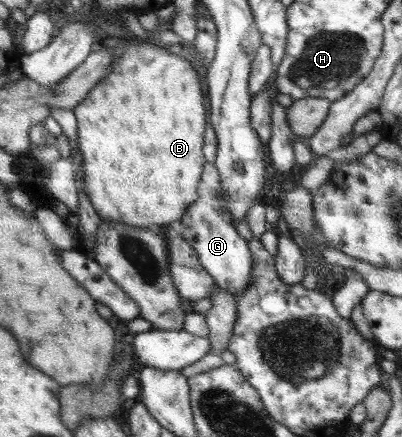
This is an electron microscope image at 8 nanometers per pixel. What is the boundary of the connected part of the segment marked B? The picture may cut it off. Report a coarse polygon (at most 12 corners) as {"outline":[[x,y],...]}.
{"outline":[[122,45],[73,108],[103,222],[174,224],[197,199],[201,77]]}

